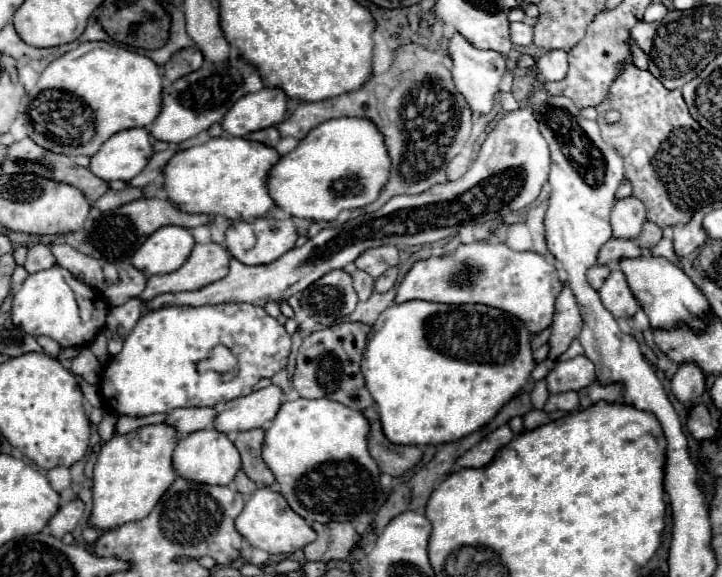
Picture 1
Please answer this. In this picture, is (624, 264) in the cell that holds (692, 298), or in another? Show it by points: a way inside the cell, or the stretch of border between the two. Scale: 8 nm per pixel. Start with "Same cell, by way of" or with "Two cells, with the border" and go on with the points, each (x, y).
Same cell, by way of (659, 277)

